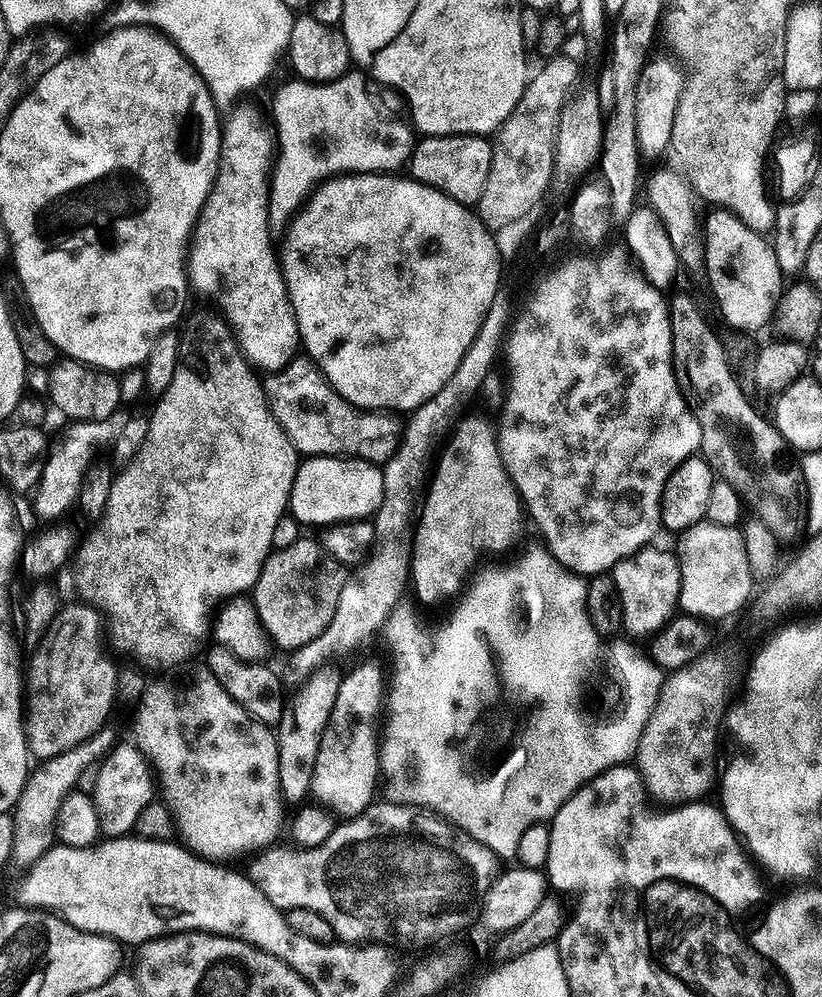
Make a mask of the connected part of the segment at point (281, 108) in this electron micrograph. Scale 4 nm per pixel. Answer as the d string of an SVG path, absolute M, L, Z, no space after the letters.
M349 70L336 80L331 80L325 84L315 84L309 80L291 78L285 84L280 84L276 88L276 93L272 96L272 120L276 123L276 134L274 132L274 163L270 168L270 179L268 182L268 226L273 230L287 229L293 222L293 217L307 204L309 197L327 180L336 176L350 176L354 172L383 172L385 174L395 173L407 165L409 157L412 156L412 146L414 143L414 132L407 123L400 120L391 120L388 116L383 116L372 104L359 104L352 100L352 84L360 84L366 80L365 73L360 70Z

